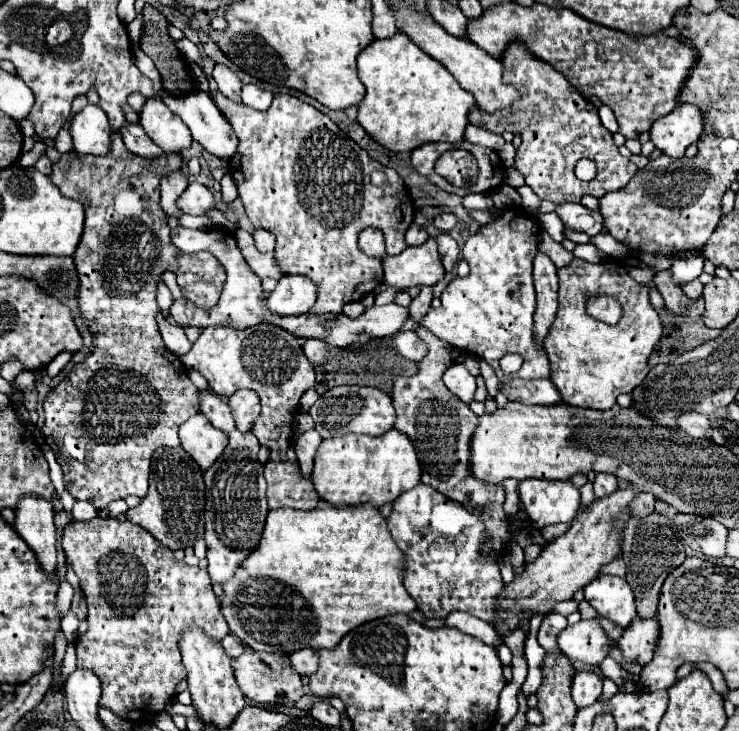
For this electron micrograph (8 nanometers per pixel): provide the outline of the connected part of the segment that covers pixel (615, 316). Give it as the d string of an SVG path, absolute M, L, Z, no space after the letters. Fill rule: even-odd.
M591 296L587 300L587 314L595 320L603 320L605 324L617 324L617 320L623 316L621 304L611 296Z

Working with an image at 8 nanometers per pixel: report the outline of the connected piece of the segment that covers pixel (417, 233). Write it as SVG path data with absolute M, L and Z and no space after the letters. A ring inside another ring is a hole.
M411 224L411 228L409 228L407 234L405 234L405 240L407 240L409 246L419 246L419 244L423 244L427 238L429 238L427 230L425 230L423 226L419 226L419 224Z

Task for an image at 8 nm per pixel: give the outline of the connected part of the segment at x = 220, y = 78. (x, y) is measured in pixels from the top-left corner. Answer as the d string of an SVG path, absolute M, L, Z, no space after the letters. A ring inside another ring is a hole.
M217 64L215 66L215 70L213 70L213 80L217 82L217 88L219 88L219 92L223 94L223 96L227 96L229 100L233 100L233 102L241 102L241 96L239 96L239 92L241 92L241 80L237 78L237 74L233 72L233 70L229 70L227 66L221 66L221 64Z

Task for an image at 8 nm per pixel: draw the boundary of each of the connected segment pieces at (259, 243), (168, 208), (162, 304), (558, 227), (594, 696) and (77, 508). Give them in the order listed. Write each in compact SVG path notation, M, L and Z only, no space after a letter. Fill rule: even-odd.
M263 228L259 230L253 230L253 240L255 240L255 246L259 252L273 252L275 250L275 236Z
M181 170L161 180L161 206L167 216L175 216L175 218L181 216L181 210L175 206L175 202L187 186L189 186L189 178Z
M159 282L159 288L157 288L157 304L159 304L159 308L161 310L169 310L171 308L171 302L173 302L173 298L171 298L171 292L169 292L169 288L163 284L163 282Z
M557 212L539 214L539 224L541 224L543 228L547 228L549 236L551 236L555 242L561 242L561 240L563 240L563 222L559 220L559 214L557 214Z
M577 672L571 686L571 696L577 708L587 708L601 696L601 680L593 672Z
M76 501L74 504L72 515L75 520L90 520L98 515L97 510L87 501Z

